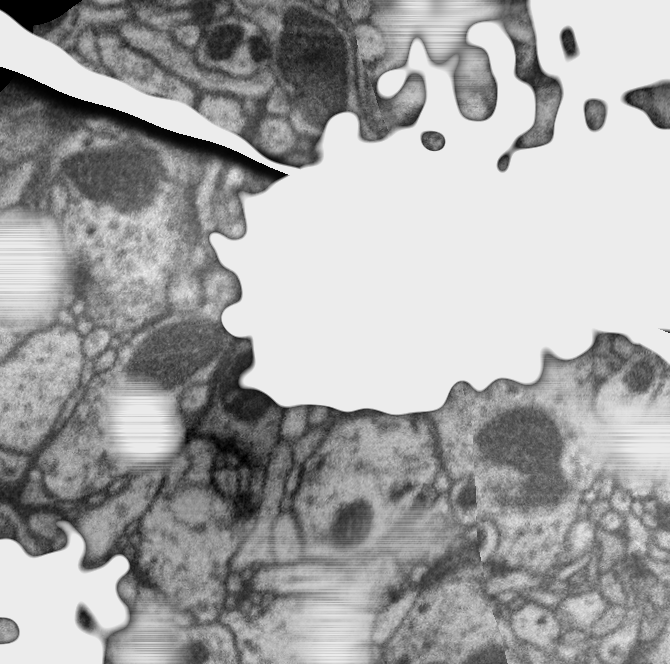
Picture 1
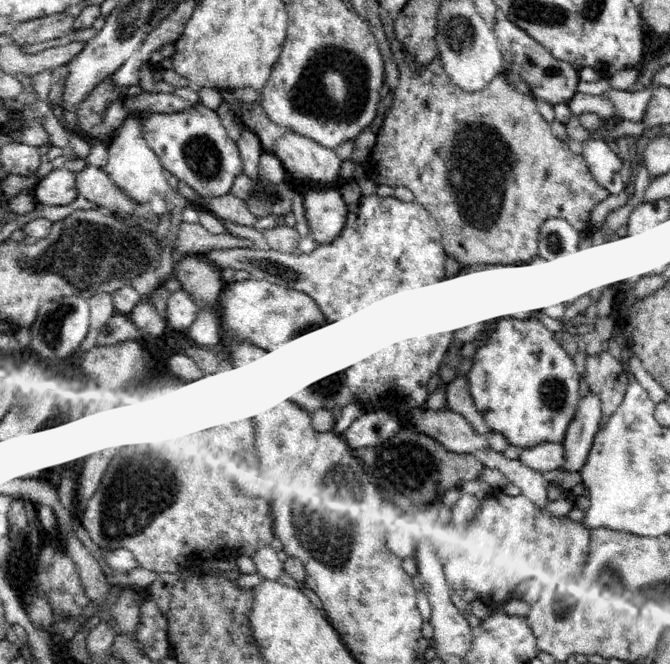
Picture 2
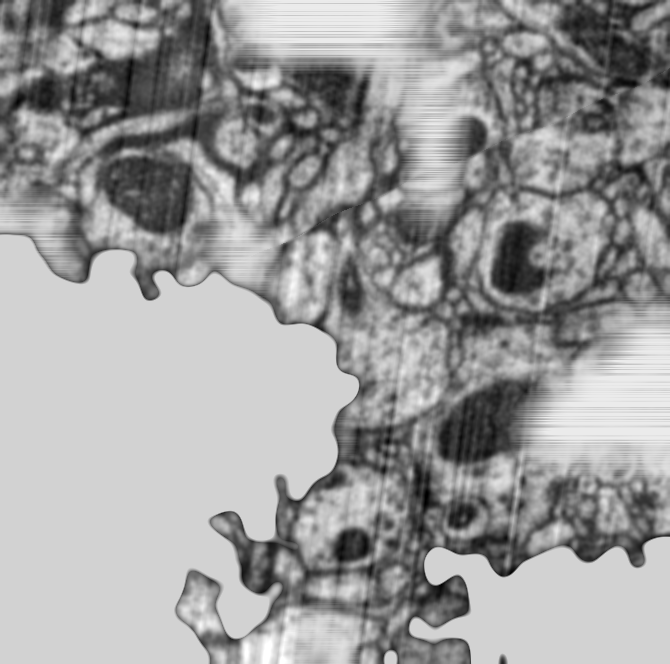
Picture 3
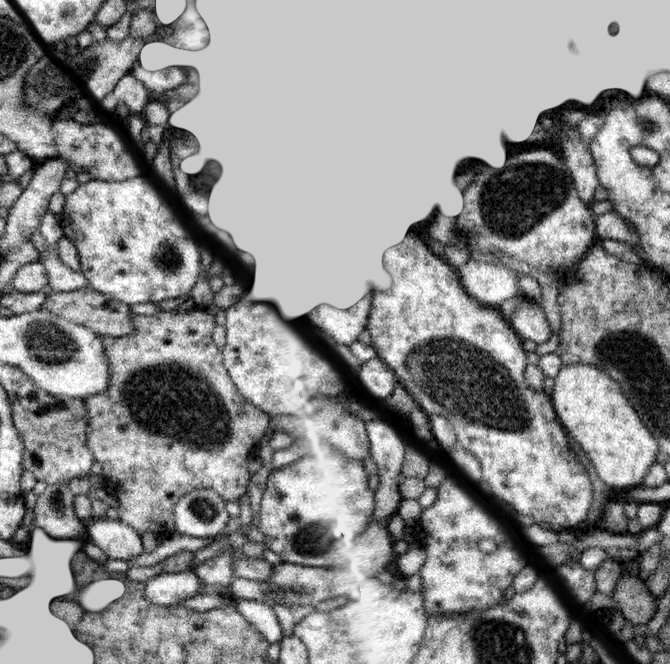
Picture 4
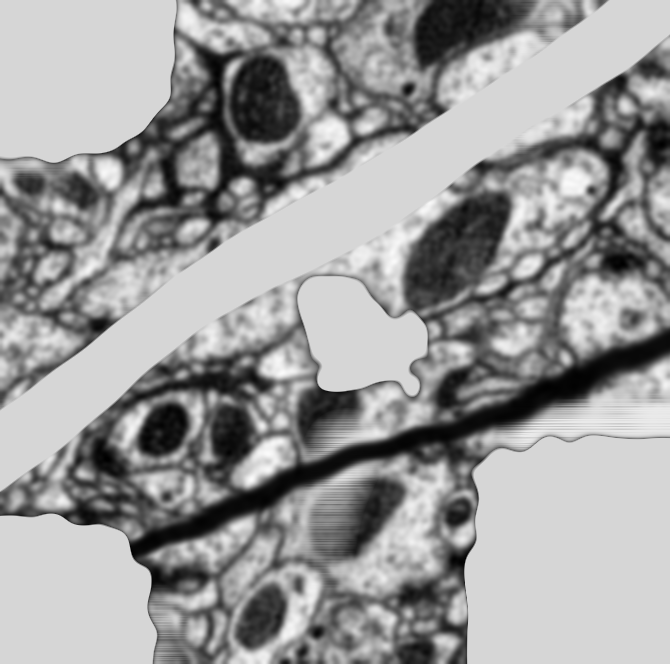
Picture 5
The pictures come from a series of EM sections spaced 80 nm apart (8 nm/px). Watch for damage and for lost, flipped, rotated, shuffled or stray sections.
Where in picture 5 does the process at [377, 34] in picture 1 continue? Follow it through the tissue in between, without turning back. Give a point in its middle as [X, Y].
[49, 268]

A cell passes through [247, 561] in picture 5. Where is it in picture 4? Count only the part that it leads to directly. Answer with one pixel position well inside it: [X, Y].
[109, 317]

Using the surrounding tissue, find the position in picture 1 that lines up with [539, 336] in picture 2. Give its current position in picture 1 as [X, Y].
[413, 479]

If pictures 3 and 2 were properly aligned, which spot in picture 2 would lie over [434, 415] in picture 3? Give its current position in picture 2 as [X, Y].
[447, 228]

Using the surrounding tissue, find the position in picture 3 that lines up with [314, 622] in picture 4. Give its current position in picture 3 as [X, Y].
[350, 625]

